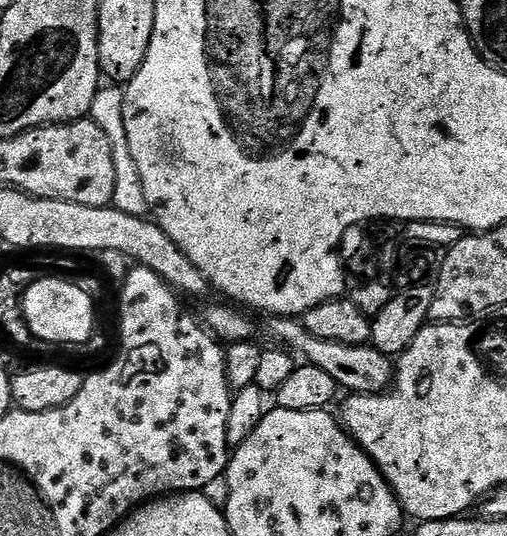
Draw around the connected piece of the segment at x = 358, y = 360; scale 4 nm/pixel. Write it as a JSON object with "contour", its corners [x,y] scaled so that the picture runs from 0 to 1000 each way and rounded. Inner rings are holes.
{"contour":[[[540,588],[529,597],[531,621],[542,631],[548,642],[570,649],[580,664],[592,666],[602,677],[621,681],[629,688],[639,688],[651,703],[665,713],[667,724],[675,731],[694,733],[698,737],[748,737],[753,729],[763,729],[773,724],[779,705],[779,677],[769,664],[748,659],[748,651],[740,651],[734,644],[677,644],[661,636],[645,636],[621,629],[602,610],[600,601],[592,593],[572,591],[566,588]]]}

